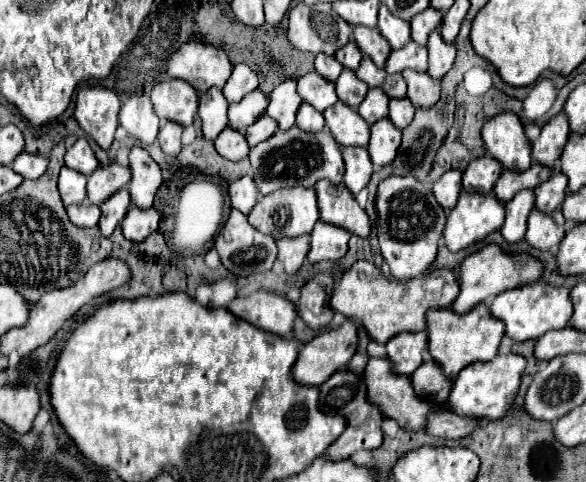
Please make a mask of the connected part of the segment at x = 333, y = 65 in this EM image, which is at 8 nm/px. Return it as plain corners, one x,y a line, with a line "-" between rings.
324,53
316,55
316,73
320,77
324,77
326,81
336,81
336,77
342,73
342,69
344,67
334,57
328,57

